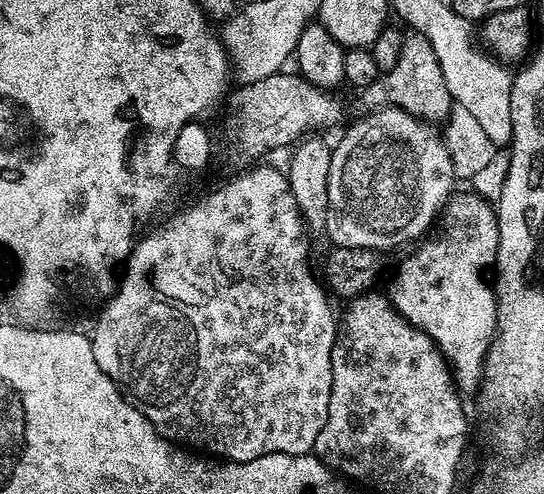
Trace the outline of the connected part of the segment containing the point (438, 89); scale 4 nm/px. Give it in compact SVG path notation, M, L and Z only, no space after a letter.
M419 34L405 35L402 42L402 54L394 62L394 70L383 73L369 88L359 93L360 104L364 110L386 108L392 105L429 122L444 122L453 104L450 90L446 90L446 78L442 78L442 68L434 58L434 49L430 42Z

